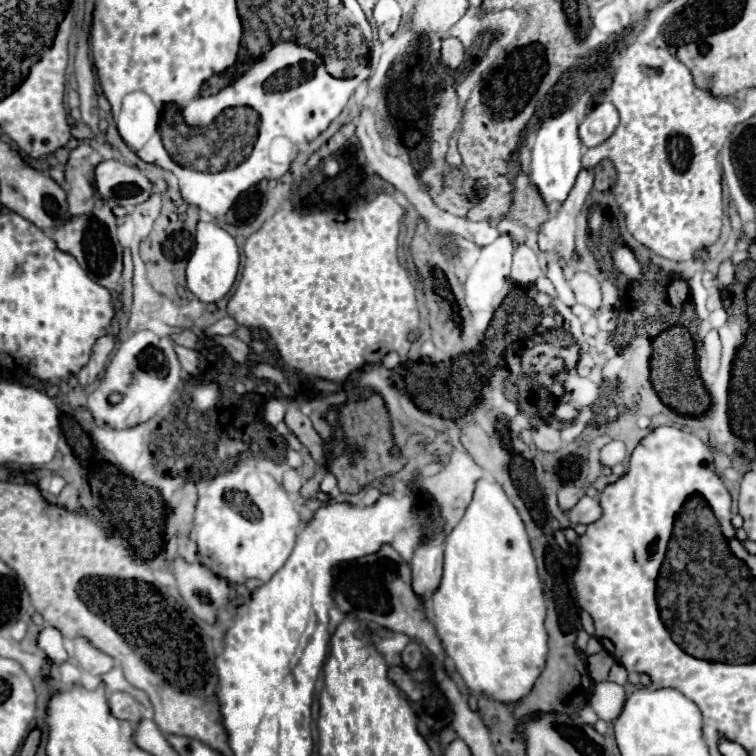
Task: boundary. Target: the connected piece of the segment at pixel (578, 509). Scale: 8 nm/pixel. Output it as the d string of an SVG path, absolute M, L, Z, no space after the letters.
M582 496L578 500L578 504L572 510L568 510L566 514L568 514L572 526L576 526L576 524L592 524L602 516L602 508L600 508L596 498Z

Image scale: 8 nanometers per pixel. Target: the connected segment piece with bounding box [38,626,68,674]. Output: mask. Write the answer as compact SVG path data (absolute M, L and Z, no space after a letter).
M52 626L42 628L42 632L40 632L40 636L38 636L38 646L40 646L40 648L48 654L48 658L50 658L50 662L42 668L44 674L48 674L48 670L50 670L52 664L60 664L60 662L64 662L64 660L68 658L66 650L64 650L62 634L60 634L56 628L52 628Z

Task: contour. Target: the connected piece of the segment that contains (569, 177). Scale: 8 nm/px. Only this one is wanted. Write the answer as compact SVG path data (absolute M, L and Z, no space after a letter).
M572 108L560 112L558 116L546 118L540 124L540 130L536 134L536 142L532 148L532 182L538 186L542 198L546 204L558 202L562 204L572 190L578 172L582 170L580 164L582 158L582 142L578 138L578 118Z

